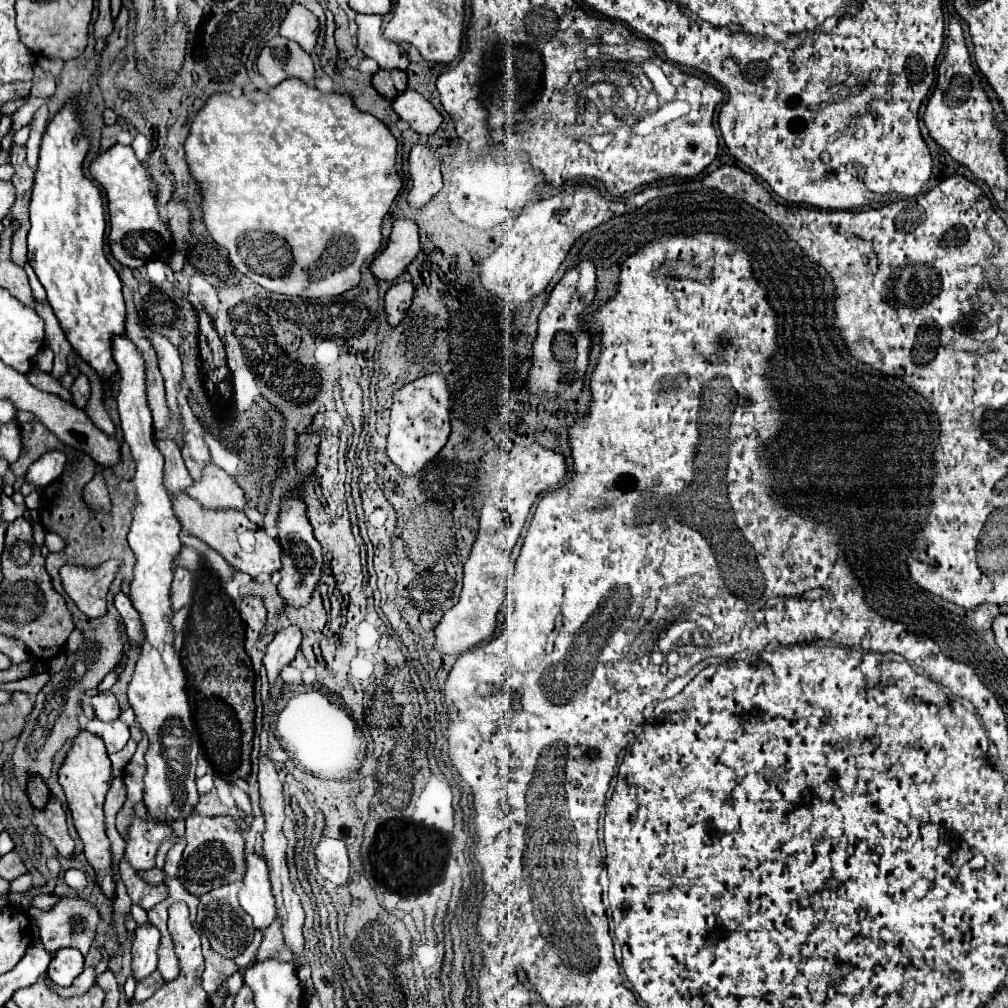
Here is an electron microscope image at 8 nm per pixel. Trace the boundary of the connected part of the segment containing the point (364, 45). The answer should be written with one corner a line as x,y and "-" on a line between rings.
357,15
357,25
359,25
359,33
357,33
357,47
371,59
375,59
379,63
381,69
401,69
405,71
405,67
409,65
409,57
407,53
403,53
403,49
385,39
383,37
383,17
381,15

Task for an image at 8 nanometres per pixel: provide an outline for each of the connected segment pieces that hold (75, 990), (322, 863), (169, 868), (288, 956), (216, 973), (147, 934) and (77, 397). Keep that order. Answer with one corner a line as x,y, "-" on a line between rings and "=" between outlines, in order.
85,967
85,971
73,981
73,985
69,987
59,987
57,993
61,997
75,997
75,995
83,995
91,985
93,985
93,979
95,979
95,969
91,967
=
323,835
315,847
317,871
335,885
345,885
349,879
349,859
347,849
341,839
331,839
=
175,843
175,845
167,851
165,867
163,867
163,871
165,871
167,875
177,875
177,867
179,867
179,861
181,861
181,853
183,853
183,843
=
275,921
263,931
263,941
257,949
257,961
265,959
277,959
277,961
293,961
293,953
283,943
281,923
=
201,935
202,951
205,953
205,971
203,971
203,989
207,991
215,991
223,985
225,979
229,979
229,975
233,975
235,971
239,971
237,965
231,965
235,963
233,959
227,959
227,957
221,957
217,955
211,947
209,947
209,941
207,937
=
153,925
137,927
133,947
131,947
131,975
135,981
149,977
157,969
157,947
159,931
=
79,375
79,377
73,381
73,387
71,387
71,399
73,399
73,405
79,407
79,409
85,409
89,395
91,395
89,379
87,379
85,375

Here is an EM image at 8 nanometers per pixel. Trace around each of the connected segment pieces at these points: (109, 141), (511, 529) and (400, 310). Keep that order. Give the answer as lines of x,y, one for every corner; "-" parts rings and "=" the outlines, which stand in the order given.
111,125
111,127
103,127
101,131
101,151
107,151
109,147
113,147
117,143
117,135
121,133
119,125
=
541,445
515,447
497,461
497,475
491,485
491,495
485,499
479,517
477,541
465,563
463,591
455,607
451,607
435,627
435,649
445,655
461,655
477,643
489,639
497,627
497,613
505,599
505,581
513,575
511,551
519,539
525,519
537,495
561,483
567,475
565,457
561,453
543,449
=
395,283
385,295
387,323
395,327
407,313
413,299
413,283

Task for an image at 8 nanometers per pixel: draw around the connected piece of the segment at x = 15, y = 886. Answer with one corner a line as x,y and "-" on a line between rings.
25,873
25,875
11,881
11,891
9,893
25,893
29,889
31,889
31,875

